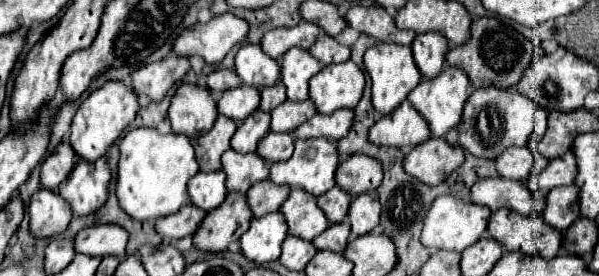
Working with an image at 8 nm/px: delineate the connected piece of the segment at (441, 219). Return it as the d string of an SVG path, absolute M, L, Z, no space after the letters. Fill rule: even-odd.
M439 196L435 198L431 210L425 216L425 226L421 232L421 242L431 248L431 250L455 250L455 252L463 252L465 248L469 248L471 244L475 244L489 226L489 218L491 218L491 210L487 206L477 206L473 202L461 202L455 196Z

